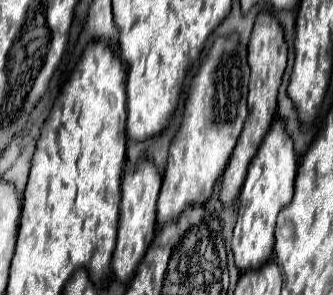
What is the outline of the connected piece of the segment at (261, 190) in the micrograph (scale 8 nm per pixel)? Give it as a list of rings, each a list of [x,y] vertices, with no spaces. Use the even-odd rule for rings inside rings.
[[[276,119],[248,167],[246,181],[238,197],[240,207],[238,207],[238,221],[236,221],[234,239],[232,239],[232,251],[234,251],[236,267],[240,271],[260,269],[270,259],[274,251],[276,217],[280,209],[286,207],[294,197],[296,169],[298,169],[298,159],[294,153],[292,137],[286,133],[284,121]]]

